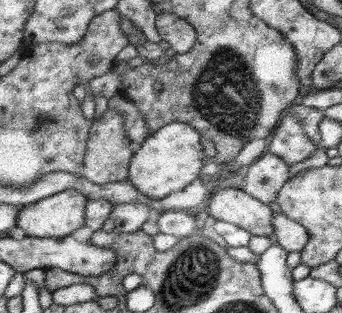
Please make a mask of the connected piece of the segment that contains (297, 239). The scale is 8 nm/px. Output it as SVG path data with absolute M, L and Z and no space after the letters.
M273 213L274 234L272 239L276 245L285 249L288 253L301 252L308 243L307 230L300 223L281 213Z

